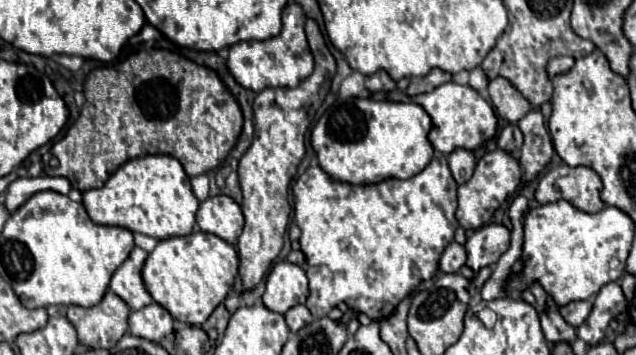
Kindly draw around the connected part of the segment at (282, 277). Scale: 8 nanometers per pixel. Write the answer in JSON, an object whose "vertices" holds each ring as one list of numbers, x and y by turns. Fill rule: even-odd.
{"vertices":[[278,262,266,278,266,292,262,302,268,310,286,314,292,306,306,304,310,290,306,272,292,262]]}

